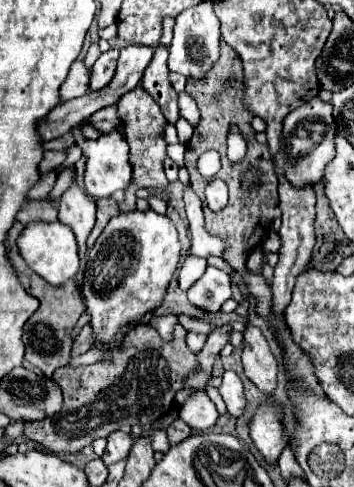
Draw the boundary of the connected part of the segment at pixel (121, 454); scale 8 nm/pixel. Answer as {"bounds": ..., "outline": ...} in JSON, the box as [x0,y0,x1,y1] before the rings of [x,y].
{"bounds":[102,431,134,465],"outline":[[[122,431],[110,433],[110,435],[108,435],[106,451],[104,451],[104,455],[102,455],[104,463],[106,463],[106,465],[112,465],[112,463],[116,463],[116,461],[122,461],[122,459],[128,455],[132,443],[134,443],[134,439],[132,439],[130,435],[122,433]]]}

